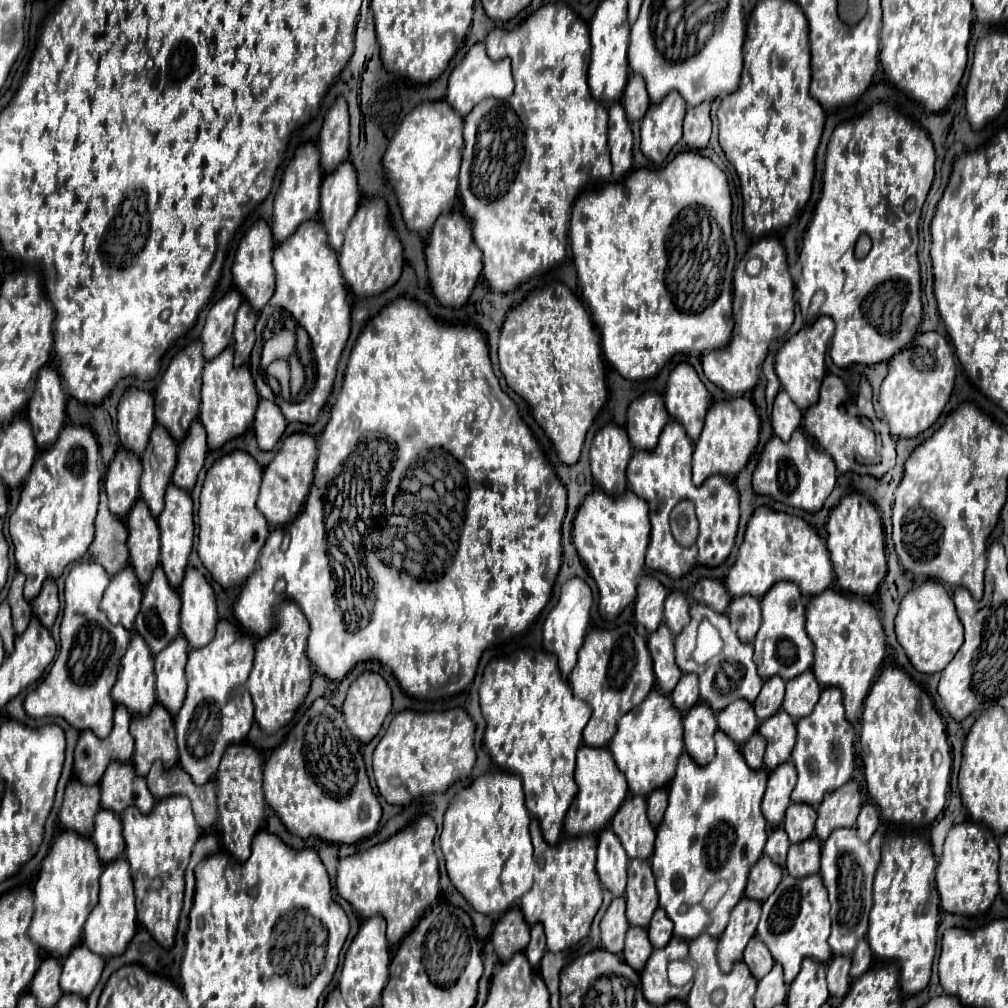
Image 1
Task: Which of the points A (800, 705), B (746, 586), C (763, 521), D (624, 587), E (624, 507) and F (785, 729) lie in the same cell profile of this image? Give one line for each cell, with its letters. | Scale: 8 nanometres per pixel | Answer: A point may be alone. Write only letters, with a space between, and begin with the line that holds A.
A
B C
D E
F

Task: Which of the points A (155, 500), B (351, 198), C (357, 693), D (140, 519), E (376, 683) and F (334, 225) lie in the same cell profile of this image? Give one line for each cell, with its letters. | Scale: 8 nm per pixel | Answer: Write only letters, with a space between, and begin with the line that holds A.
A
B F
C E
D

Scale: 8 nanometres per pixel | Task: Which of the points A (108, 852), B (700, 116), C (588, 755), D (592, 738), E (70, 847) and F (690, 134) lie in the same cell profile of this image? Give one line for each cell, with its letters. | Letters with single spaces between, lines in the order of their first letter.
A
B F
C
D
E

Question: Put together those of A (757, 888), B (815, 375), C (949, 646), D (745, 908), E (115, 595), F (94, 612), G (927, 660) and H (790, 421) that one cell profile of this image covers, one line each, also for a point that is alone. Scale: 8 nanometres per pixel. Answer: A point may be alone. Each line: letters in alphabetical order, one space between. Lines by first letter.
A
B
C G
D
E
F
H

